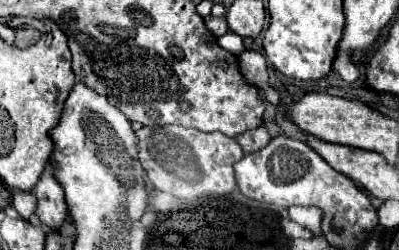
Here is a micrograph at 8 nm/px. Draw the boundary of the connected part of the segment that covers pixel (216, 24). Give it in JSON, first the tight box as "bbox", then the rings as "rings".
{"bbox":[205,16,229,38],"rings":[[[207,16],[205,18],[205,26],[212,34],[215,34],[216,38],[229,30],[225,18],[215,18],[215,16]]]}

